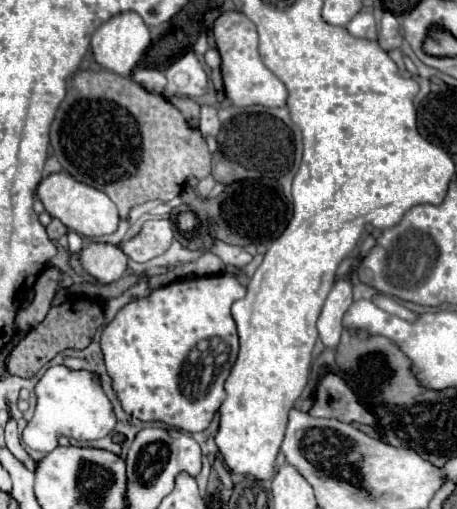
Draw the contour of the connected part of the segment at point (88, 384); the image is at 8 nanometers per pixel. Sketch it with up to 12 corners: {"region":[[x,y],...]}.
{"region":[[51,366],[23,442],[97,440],[115,414],[95,374]]}

